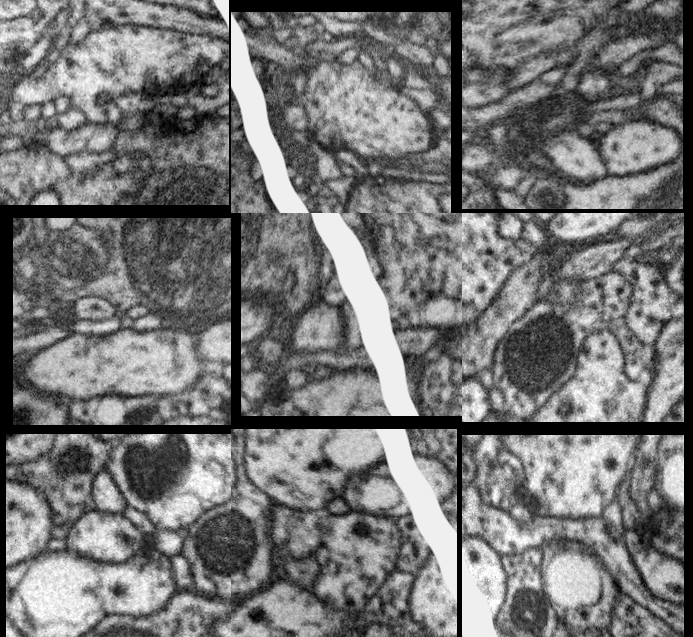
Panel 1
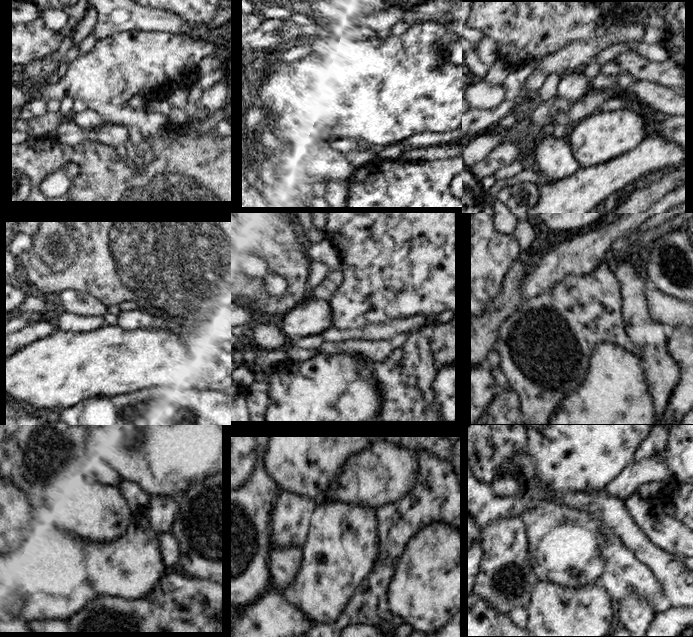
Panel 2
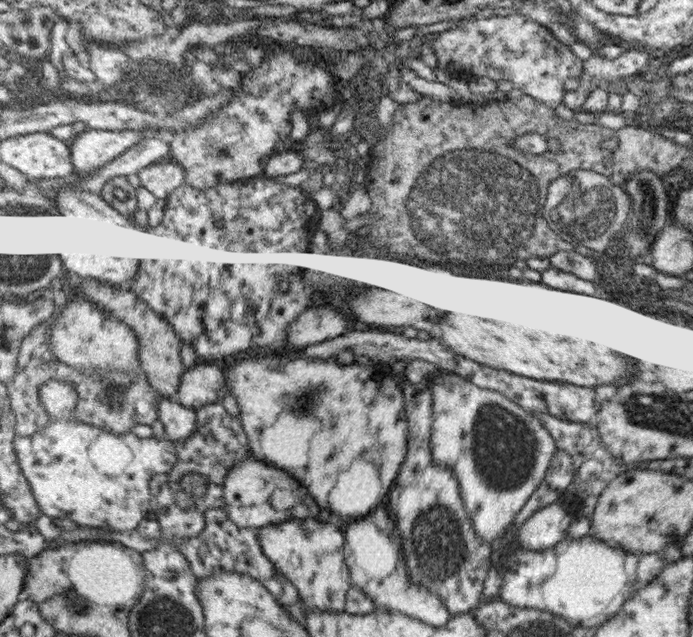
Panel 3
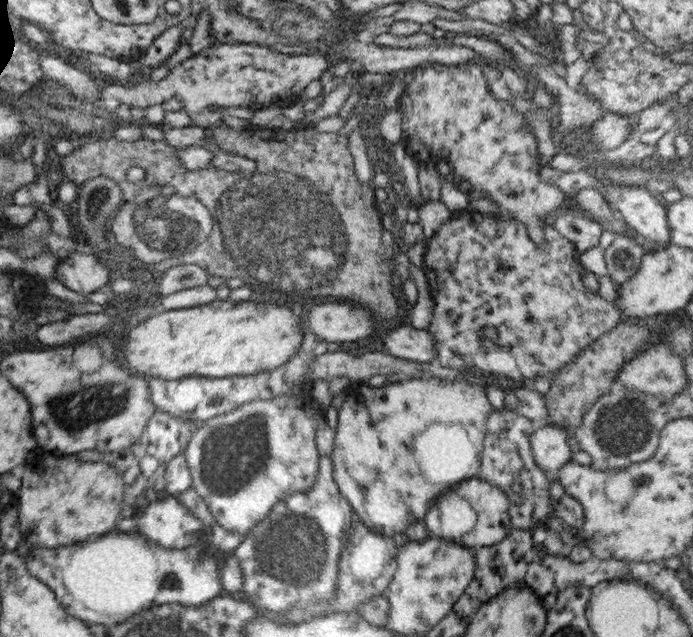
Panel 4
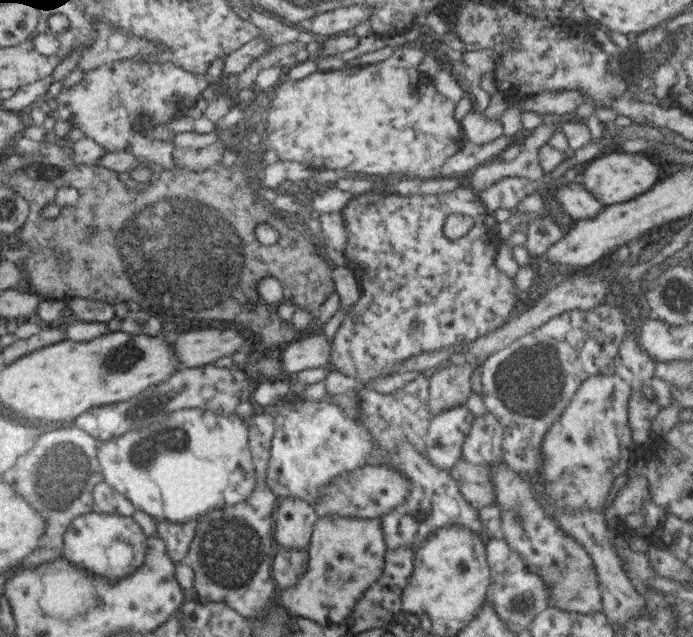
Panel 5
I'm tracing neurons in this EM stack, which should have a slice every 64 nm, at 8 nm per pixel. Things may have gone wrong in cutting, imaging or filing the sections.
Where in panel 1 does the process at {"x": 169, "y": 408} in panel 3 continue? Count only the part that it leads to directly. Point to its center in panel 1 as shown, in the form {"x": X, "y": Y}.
{"x": 468, "y": 401}

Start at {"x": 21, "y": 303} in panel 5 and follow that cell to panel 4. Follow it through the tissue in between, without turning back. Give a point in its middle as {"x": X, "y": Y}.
{"x": 82, "y": 273}

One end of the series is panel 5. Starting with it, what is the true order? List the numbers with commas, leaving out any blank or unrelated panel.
5, 2, 1, 4, 3

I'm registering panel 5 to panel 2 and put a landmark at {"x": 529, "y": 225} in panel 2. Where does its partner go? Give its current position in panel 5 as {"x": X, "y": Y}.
{"x": 530, "y": 263}

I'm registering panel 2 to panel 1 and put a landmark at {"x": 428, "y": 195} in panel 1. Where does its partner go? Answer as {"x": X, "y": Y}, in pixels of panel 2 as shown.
{"x": 441, "y": 175}

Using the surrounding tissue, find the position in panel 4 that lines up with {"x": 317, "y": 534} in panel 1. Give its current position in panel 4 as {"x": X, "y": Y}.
{"x": 391, "y": 562}

